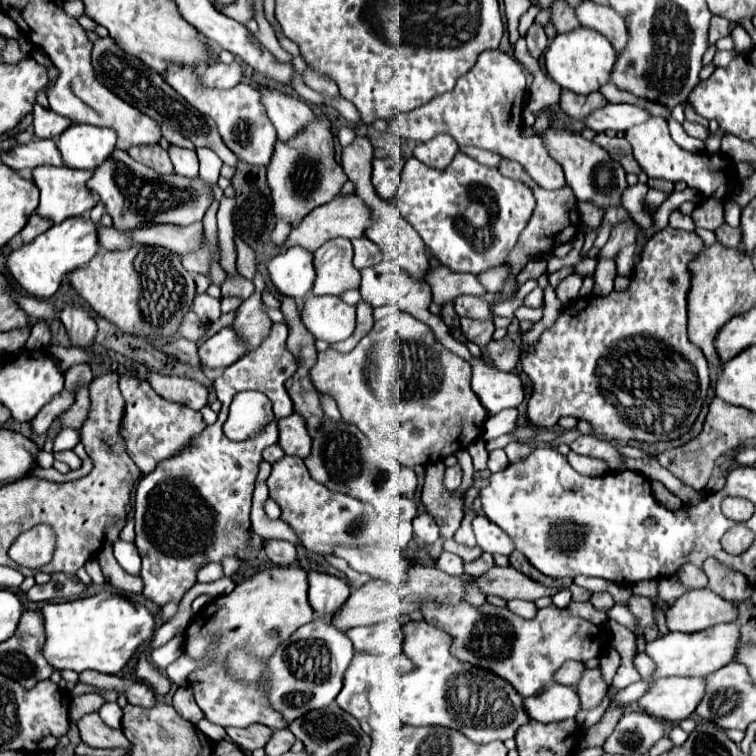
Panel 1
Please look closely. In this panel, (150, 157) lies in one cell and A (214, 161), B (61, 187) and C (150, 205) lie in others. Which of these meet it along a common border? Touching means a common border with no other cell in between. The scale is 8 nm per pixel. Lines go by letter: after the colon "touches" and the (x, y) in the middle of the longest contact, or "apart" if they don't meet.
A: apart
B: apart
C: touches (147, 166)

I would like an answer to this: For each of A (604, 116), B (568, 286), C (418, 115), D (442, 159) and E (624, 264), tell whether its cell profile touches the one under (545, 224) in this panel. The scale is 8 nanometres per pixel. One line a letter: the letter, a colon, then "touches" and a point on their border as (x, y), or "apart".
A: apart
B: apart
C: touches (530, 176)
D: apart
E: apart

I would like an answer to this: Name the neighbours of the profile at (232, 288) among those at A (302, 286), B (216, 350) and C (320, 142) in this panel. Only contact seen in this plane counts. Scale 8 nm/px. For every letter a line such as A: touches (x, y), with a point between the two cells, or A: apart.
A: apart
B: apart
C: apart

